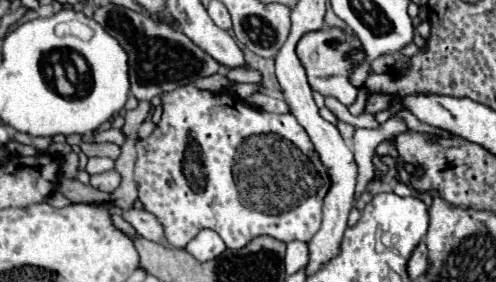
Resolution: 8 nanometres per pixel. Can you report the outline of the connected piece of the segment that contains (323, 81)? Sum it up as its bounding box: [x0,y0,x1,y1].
[296,28,362,106]

